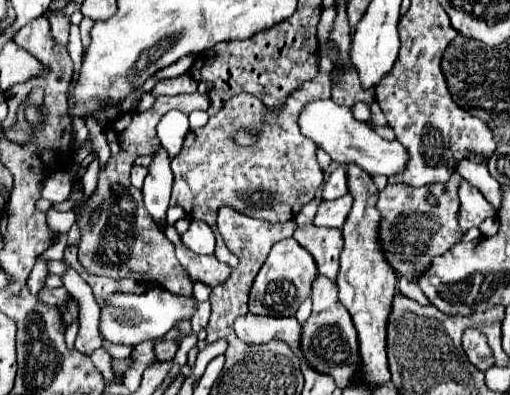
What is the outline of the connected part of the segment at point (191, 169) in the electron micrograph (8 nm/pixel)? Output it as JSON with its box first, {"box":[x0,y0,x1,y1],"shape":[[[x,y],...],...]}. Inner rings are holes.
{"box":[170,53,334,267],"shape":[[[320,53],[318,63],[320,63],[320,73],[310,83],[304,83],[296,93],[292,93],[286,99],[282,109],[266,109],[266,105],[262,105],[258,101],[258,97],[248,95],[248,93],[240,93],[240,95],[232,97],[226,103],[226,107],[218,115],[210,117],[210,121],[202,129],[190,129],[188,131],[182,151],[172,159],[174,189],[172,189],[170,205],[184,207],[192,219],[200,219],[212,227],[212,231],[216,235],[216,251],[214,253],[220,261],[228,263],[230,267],[238,267],[238,257],[234,257],[234,253],[224,245],[222,237],[218,237],[216,213],[222,205],[230,205],[230,207],[234,207],[240,213],[246,213],[250,217],[266,219],[272,223],[284,223],[284,221],[296,217],[296,213],[302,209],[302,205],[312,201],[324,183],[324,173],[316,161],[316,145],[314,145],[314,141],[310,141],[310,137],[302,135],[300,125],[298,125],[302,105],[308,105],[310,101],[318,101],[318,99],[330,99],[330,77],[328,77],[328,73],[332,71],[334,65],[330,59],[322,57],[322,53]],[[236,131],[254,133],[256,143],[248,145],[248,147],[238,145],[234,141]]]}

